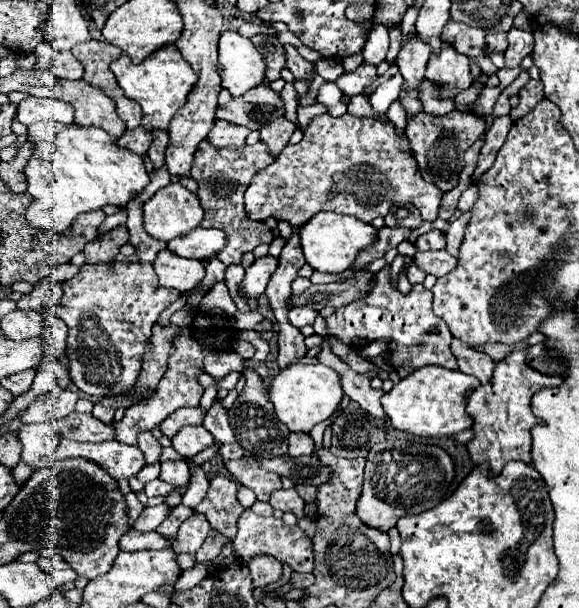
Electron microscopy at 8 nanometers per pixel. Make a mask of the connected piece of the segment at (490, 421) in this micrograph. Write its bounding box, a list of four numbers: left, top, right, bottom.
[468,349,560,475]

